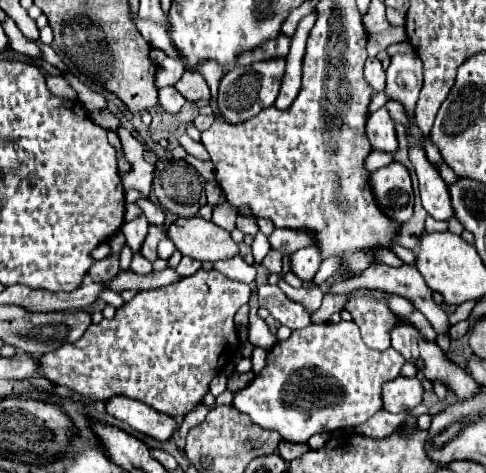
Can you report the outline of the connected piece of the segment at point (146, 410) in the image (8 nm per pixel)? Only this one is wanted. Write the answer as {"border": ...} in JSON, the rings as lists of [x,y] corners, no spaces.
{"border":[[[115,396],[107,402],[107,412],[117,420],[129,424],[133,430],[151,436],[159,442],[171,440],[173,432],[177,430],[177,422],[171,416],[159,414],[157,410],[151,410],[151,406],[139,400]]]}

